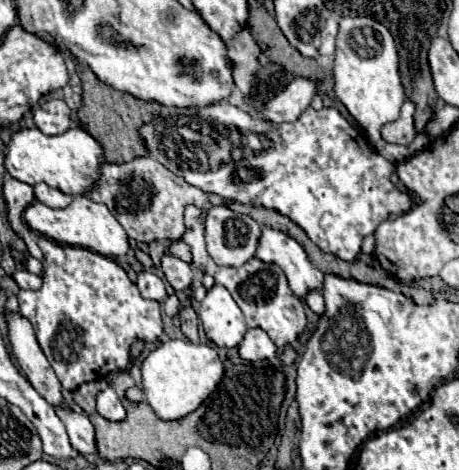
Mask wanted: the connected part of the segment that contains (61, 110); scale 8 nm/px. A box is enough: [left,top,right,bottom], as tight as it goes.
[33,100,71,134]

